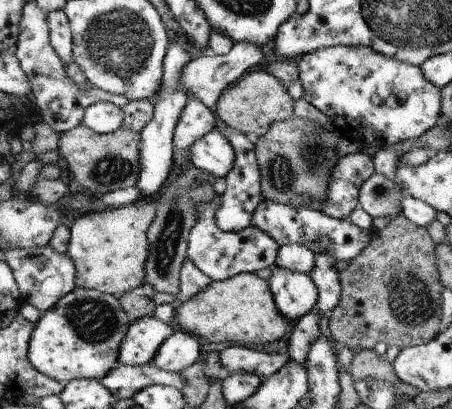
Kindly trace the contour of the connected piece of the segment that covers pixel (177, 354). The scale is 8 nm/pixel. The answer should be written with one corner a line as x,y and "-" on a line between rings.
177,328
176,332
163,342
152,362
159,369
181,373
200,358
202,342
197,339
193,334

